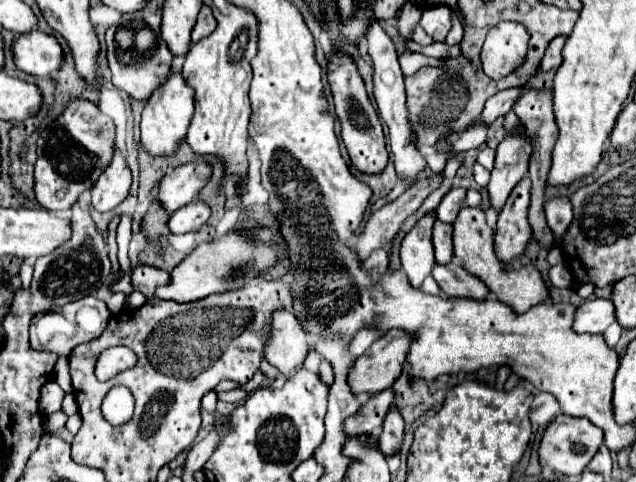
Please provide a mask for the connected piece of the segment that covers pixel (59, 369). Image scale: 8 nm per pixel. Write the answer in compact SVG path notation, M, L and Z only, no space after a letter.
M59 357L59 359L57 359L53 379L59 383L59 387L61 387L65 393L73 393L71 377L69 377L69 359L67 359L67 357Z

